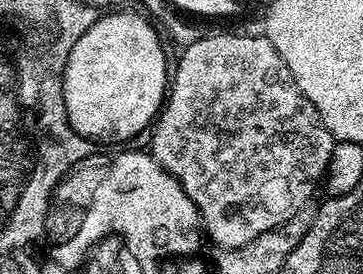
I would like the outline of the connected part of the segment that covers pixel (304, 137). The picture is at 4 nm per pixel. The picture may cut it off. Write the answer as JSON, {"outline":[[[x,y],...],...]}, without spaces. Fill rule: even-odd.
{"outline":[[[207,34],[204,38],[203,35],[196,37],[194,42],[182,47],[181,53],[183,55],[180,56],[176,66],[174,63],[173,73],[169,78],[166,99],[150,131],[152,134],[149,153],[179,181],[181,188],[185,188],[189,200],[193,200],[193,204],[199,209],[201,226],[206,237],[208,234],[216,242],[214,244],[216,247],[236,250],[249,244],[249,240],[257,240],[257,236],[277,228],[282,222],[289,221],[294,214],[300,213],[306,207],[303,205],[314,196],[315,189],[318,186],[320,189],[324,181],[329,156],[333,152],[336,141],[332,138],[329,128],[325,128],[315,105],[301,92],[301,88],[297,88],[297,80],[293,80],[293,72],[289,72],[285,60],[281,60],[277,48],[273,48],[273,44],[266,36],[259,35],[258,38],[255,34]]]}

